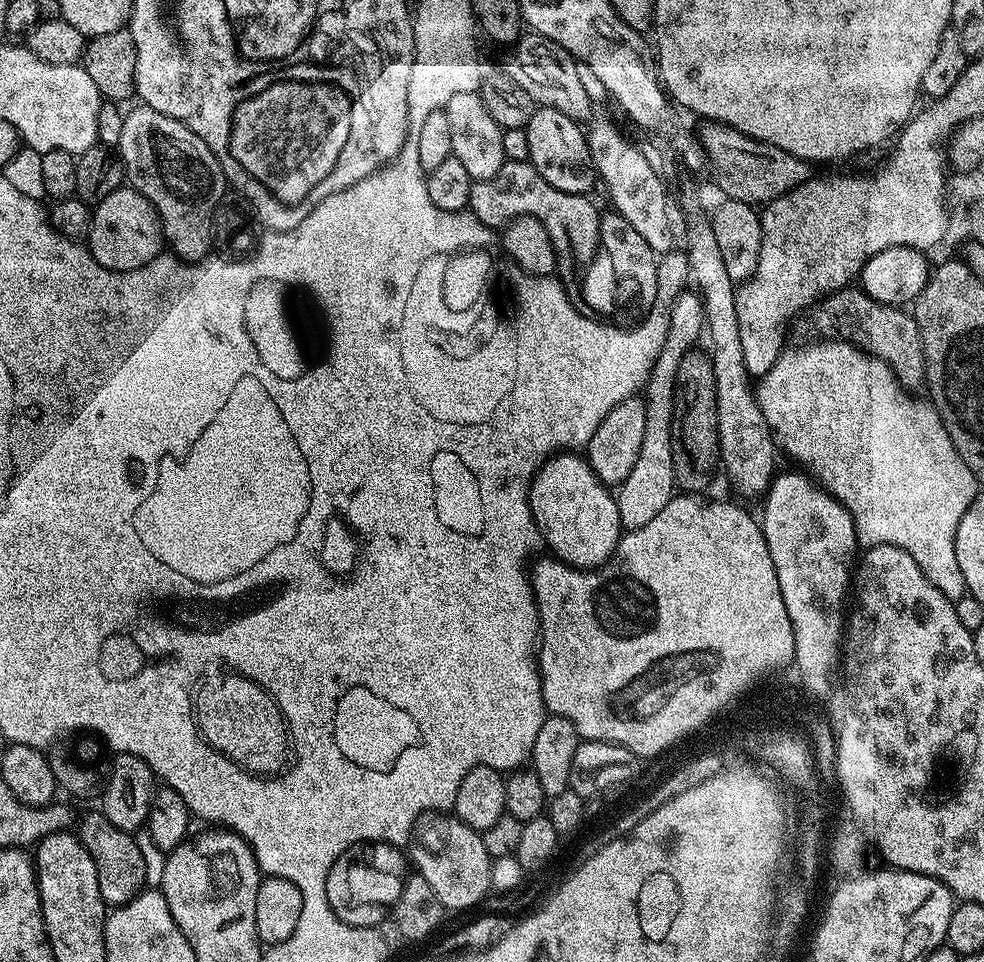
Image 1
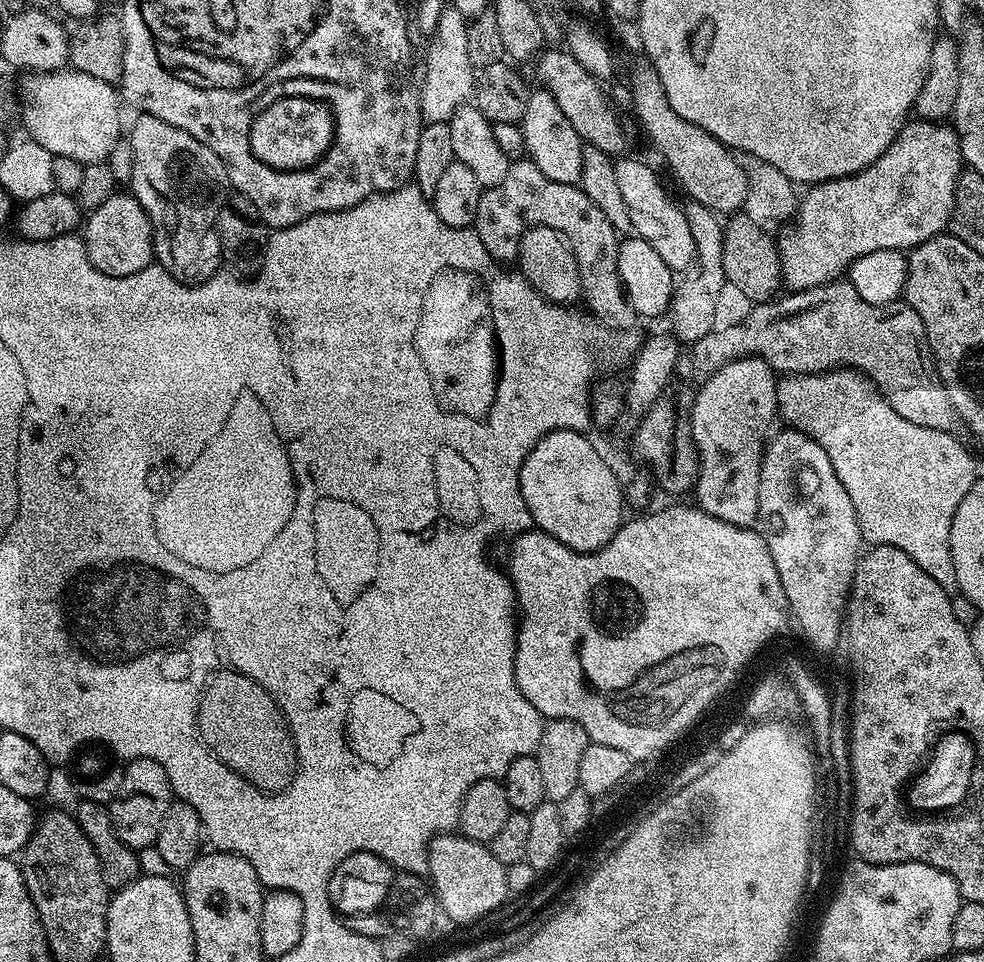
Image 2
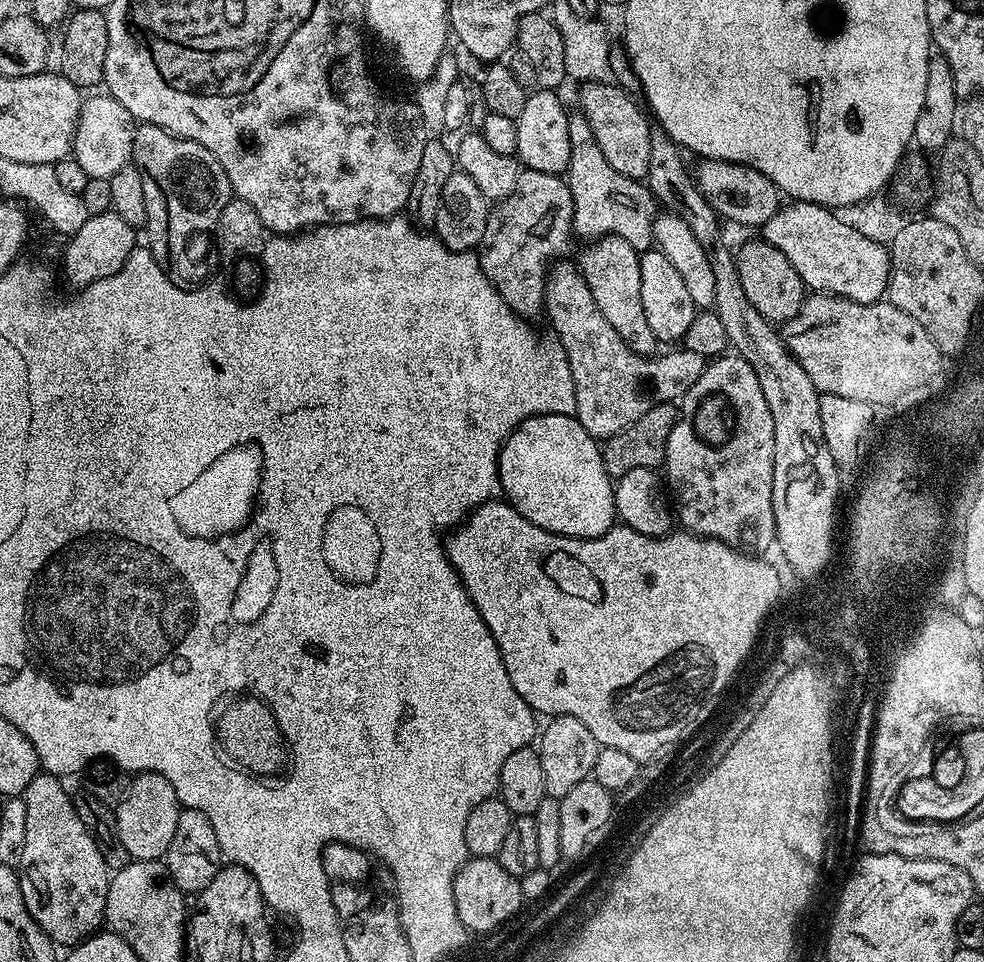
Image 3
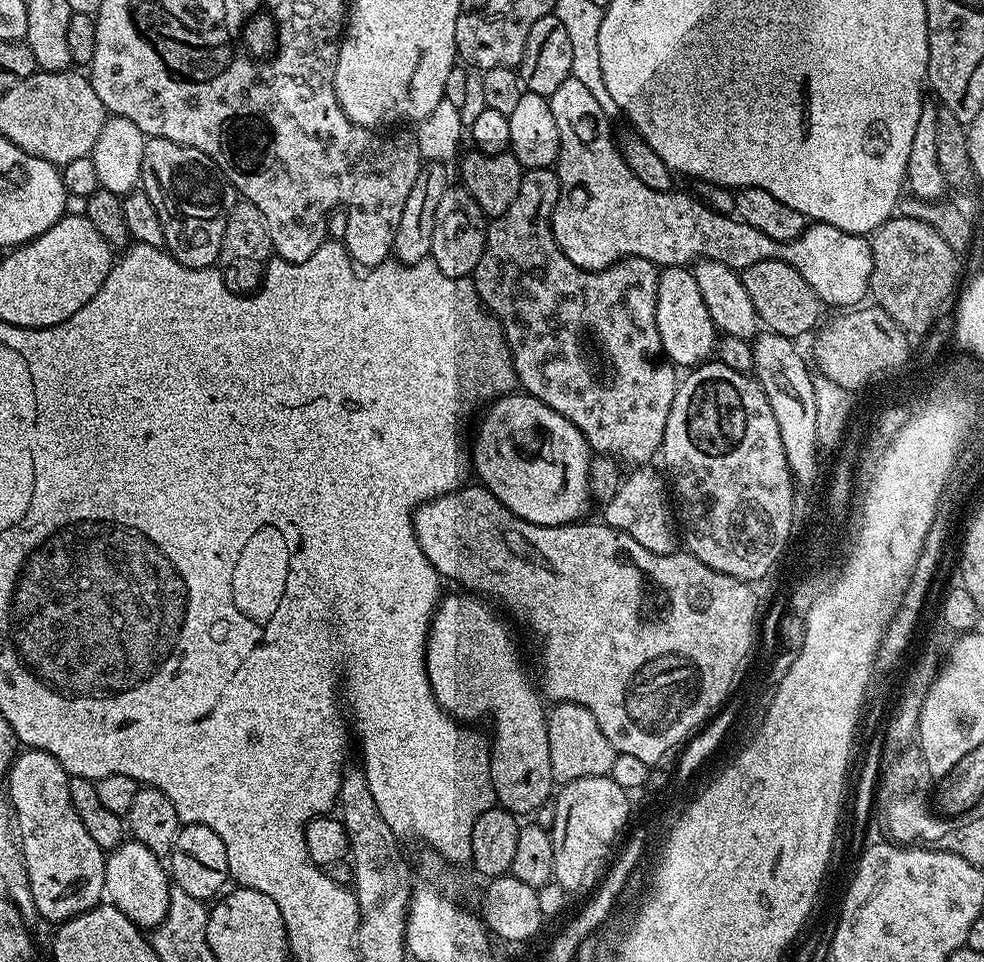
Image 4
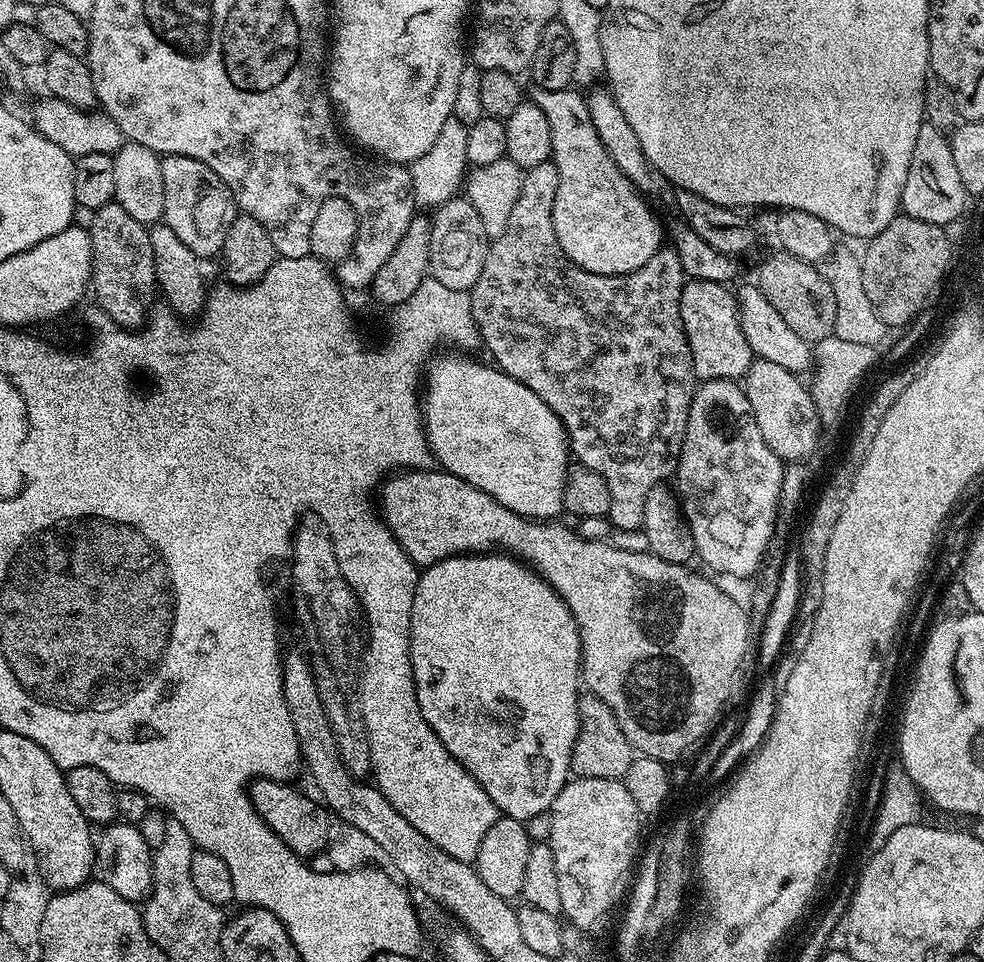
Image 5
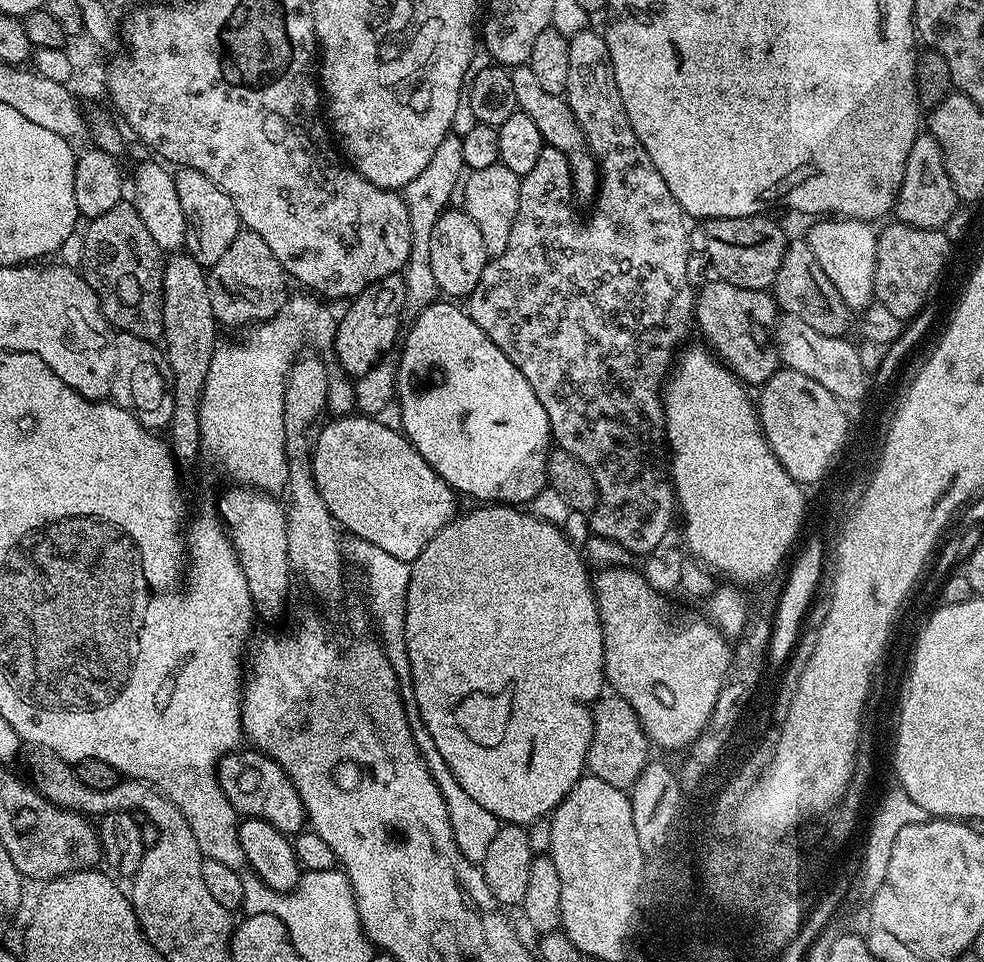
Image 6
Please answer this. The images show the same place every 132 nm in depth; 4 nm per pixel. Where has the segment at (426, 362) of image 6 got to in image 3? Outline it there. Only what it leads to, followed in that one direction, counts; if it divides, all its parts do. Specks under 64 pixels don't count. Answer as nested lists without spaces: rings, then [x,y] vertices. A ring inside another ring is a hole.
[[[575,415],[526,417],[500,445],[500,486],[507,503],[534,522],[534,526],[542,526],[559,536],[573,536],[576,540],[598,538],[610,531],[618,520],[614,480],[604,465],[601,445],[576,421]]]

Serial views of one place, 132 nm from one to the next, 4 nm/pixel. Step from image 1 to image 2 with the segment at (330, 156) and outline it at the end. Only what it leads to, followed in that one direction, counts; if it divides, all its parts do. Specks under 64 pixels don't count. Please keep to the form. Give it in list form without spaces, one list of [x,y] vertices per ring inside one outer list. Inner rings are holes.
[[[311,95],[283,96],[263,108],[252,119],[250,150],[266,166],[280,172],[311,169],[326,153],[336,137],[336,121],[329,105]]]

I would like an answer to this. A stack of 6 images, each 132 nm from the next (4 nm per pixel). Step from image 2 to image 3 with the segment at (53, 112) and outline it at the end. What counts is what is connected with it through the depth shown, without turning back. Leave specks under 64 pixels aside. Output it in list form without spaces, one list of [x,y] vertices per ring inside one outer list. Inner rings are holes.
[[[101,94],[83,101],[80,108],[79,124],[73,138],[74,158],[82,170],[93,180],[110,180],[118,170],[130,163],[132,159],[132,133],[134,121],[132,115],[113,96]]]

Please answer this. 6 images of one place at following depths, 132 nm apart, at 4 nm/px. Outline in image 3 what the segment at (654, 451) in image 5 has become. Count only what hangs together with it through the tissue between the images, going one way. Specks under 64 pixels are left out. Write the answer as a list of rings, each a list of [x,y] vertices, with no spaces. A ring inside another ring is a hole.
[[[521,171],[509,196],[491,205],[478,255],[486,278],[512,312],[525,318],[541,315],[548,269],[572,235],[572,199],[564,176]],[[601,236],[599,240],[589,243],[588,248],[578,259],[578,267],[590,286],[590,294],[594,294],[594,302],[598,310],[614,330],[639,356],[655,353],[658,341],[654,330],[646,322],[646,310],[642,310],[642,284],[640,274],[640,253],[626,238],[617,236]]]

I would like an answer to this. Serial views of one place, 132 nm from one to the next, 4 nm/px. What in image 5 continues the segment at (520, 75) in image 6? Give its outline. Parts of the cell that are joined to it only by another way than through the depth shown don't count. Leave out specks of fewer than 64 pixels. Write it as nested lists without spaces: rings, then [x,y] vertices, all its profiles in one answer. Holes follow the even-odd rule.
[[[572,86],[563,88],[562,90],[546,90],[545,88],[533,87],[531,91],[531,103],[536,104],[538,110],[542,110],[542,114],[546,114],[546,123],[550,126],[550,146],[552,147],[550,162],[558,170],[558,194],[554,194],[554,210],[552,211],[552,217],[554,218],[554,234],[558,238],[558,246],[564,251],[566,258],[570,258],[572,264],[578,265],[578,267],[582,270],[586,270],[590,274],[624,276],[627,272],[633,272],[642,266],[646,266],[646,262],[658,251],[662,244],[662,241],[660,241],[660,224],[656,221],[656,216],[652,213],[651,206],[644,201],[643,194],[632,185],[631,178],[616,165],[617,157],[613,155],[610,148],[610,153],[608,153],[608,148],[604,145],[604,140],[600,137],[599,130],[595,128],[597,117],[588,109],[587,95],[585,95],[583,91],[577,90]]]

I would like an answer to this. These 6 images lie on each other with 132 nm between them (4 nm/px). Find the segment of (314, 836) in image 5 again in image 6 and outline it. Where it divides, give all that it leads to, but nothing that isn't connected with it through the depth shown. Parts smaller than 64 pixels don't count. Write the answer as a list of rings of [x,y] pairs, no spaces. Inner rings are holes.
[[[237,750],[228,752],[217,764],[216,781],[220,783],[222,794],[226,794],[232,811],[241,817],[270,822],[270,826],[274,826],[285,836],[289,838],[295,837],[297,833],[305,831],[306,817],[304,814],[304,803],[294,786],[294,782],[284,773],[282,766],[278,762],[274,762],[269,756],[265,756],[259,750],[251,751],[243,752],[243,750]]]

